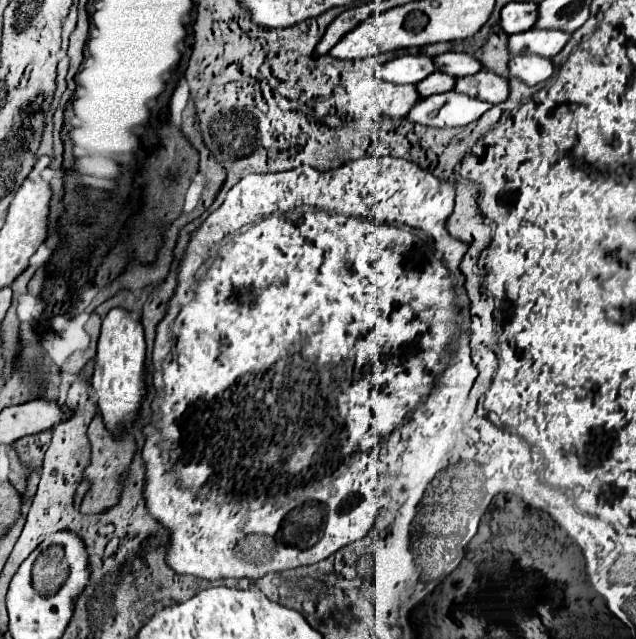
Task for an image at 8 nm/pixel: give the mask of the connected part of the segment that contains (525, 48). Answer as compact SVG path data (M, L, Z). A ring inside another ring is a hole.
M530 29L524 33L516 33L508 37L508 51L512 55L540 55L554 57L566 45L570 35L558 33L554 29Z

